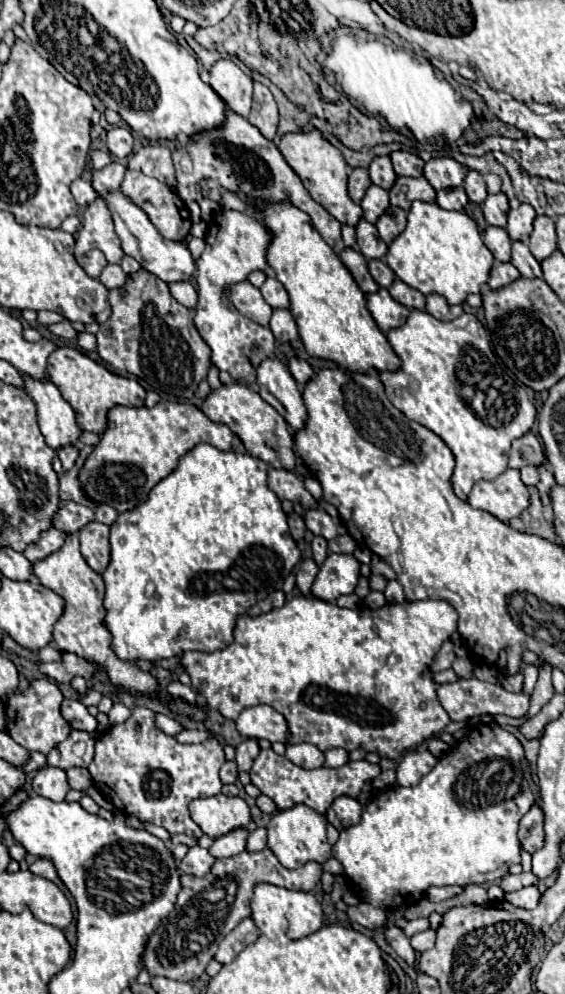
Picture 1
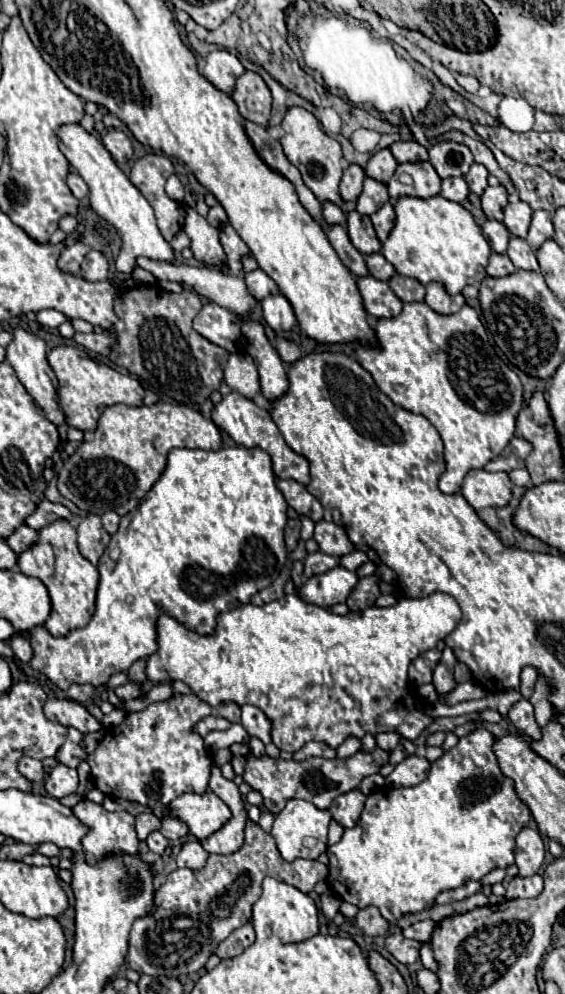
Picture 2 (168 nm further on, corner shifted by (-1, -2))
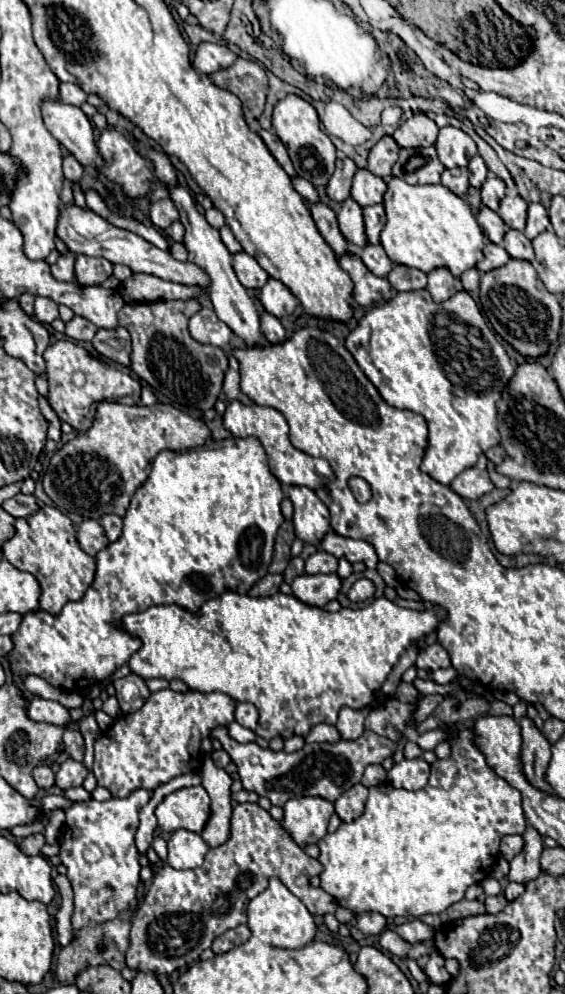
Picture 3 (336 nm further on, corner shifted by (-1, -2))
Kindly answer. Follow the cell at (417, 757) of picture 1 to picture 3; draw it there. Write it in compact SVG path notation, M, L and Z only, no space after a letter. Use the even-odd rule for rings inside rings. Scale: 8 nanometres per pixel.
M402 759L388 771L388 783L402 789L422 789L428 783L430 765L418 759Z

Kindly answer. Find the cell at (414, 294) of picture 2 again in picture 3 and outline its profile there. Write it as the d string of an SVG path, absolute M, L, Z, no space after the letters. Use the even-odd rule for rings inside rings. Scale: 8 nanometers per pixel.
M394 265L394 269L388 273L388 281L396 291L416 291L426 287L426 275L404 265Z

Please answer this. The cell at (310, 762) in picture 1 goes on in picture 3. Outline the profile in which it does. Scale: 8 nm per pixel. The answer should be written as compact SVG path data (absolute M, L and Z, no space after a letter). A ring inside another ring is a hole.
M314 725L312 731L304 737L306 743L336 743L338 741L338 729L334 725Z

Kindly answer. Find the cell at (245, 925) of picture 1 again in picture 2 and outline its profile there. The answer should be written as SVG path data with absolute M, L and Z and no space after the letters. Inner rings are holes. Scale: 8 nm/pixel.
M246 923L246 925L242 925L240 929L236 929L230 937L226 937L226 939L218 945L216 955L218 955L220 959L236 957L236 955L240 955L240 953L242 953L248 945L252 945L252 943L254 943L254 929L252 929L250 923Z

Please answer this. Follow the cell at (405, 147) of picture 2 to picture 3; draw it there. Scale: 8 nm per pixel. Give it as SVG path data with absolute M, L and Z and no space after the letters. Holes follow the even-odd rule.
M414 115L404 125L400 125L392 137L398 143L398 147L402 147L402 149L428 147L428 145L434 145L434 141L438 137L438 127L426 115Z

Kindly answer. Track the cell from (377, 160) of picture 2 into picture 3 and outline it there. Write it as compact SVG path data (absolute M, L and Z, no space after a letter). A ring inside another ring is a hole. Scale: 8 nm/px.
M382 137L372 149L370 149L370 155L368 155L368 171L382 177L382 179L388 179L390 173L392 173L392 165L396 163L398 159L398 145L392 137Z

